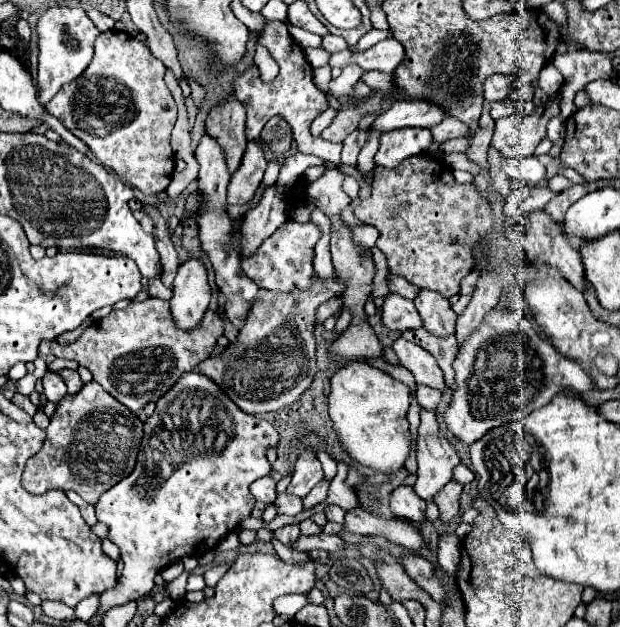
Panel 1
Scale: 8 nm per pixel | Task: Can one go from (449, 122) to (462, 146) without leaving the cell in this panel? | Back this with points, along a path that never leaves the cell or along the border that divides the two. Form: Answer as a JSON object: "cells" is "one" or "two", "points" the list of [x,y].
{"cells":"two","points":[[440,151],[441,146],[446,141],[452,140],[453,138],[466,138]]}

